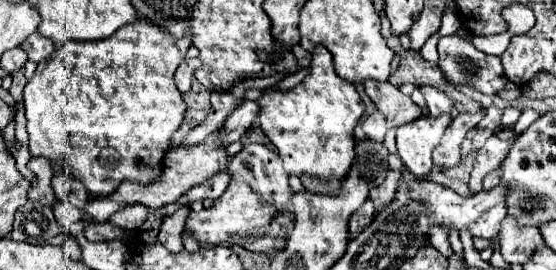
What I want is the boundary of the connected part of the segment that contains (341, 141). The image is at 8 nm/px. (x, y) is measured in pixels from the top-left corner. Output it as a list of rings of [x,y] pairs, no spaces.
[[[315,47],[313,59],[311,59],[311,73],[309,73],[297,87],[293,87],[293,89],[289,89],[289,91],[271,91],[271,89],[269,89],[269,91],[263,93],[263,97],[261,97],[257,103],[259,103],[259,107],[261,107],[261,111],[259,111],[259,127],[265,131],[267,139],[277,147],[277,151],[279,151],[279,155],[281,155],[281,159],[283,159],[285,171],[287,171],[289,175],[297,175],[297,177],[309,175],[309,177],[317,177],[317,179],[321,179],[321,181],[331,181],[331,179],[343,181],[343,179],[347,177],[347,173],[349,173],[349,169],[351,169],[351,165],[353,165],[353,161],[355,161],[355,143],[357,143],[357,141],[355,141],[355,137],[353,137],[353,131],[355,131],[355,127],[359,125],[361,117],[365,115],[365,105],[363,105],[363,101],[361,101],[357,89],[353,87],[353,83],[347,83],[345,79],[339,79],[339,75],[335,73],[335,67],[333,67],[333,59],[331,59],[331,55],[329,55],[329,51],[327,51],[325,47]]]

